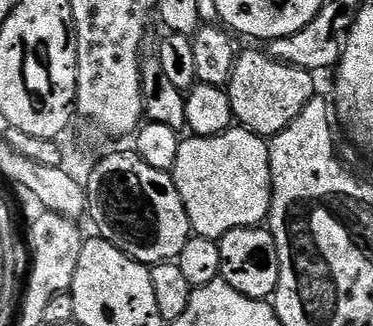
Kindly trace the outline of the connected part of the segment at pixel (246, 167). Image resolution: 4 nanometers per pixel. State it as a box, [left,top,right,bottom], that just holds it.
[172,125,274,241]

